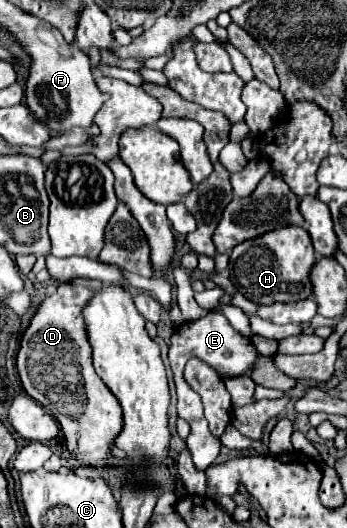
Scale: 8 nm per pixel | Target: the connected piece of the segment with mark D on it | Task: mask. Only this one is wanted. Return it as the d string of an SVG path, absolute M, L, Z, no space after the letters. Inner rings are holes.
M89 279L61 283L51 297L45 297L37 305L21 335L17 353L17 371L23 389L59 421L69 453L77 461L91 465L103 465L107 461L113 435L121 431L121 407L93 371L91 345L83 319L83 307L99 289L101 281ZM53 371L69 371L69 375L57 375Z

